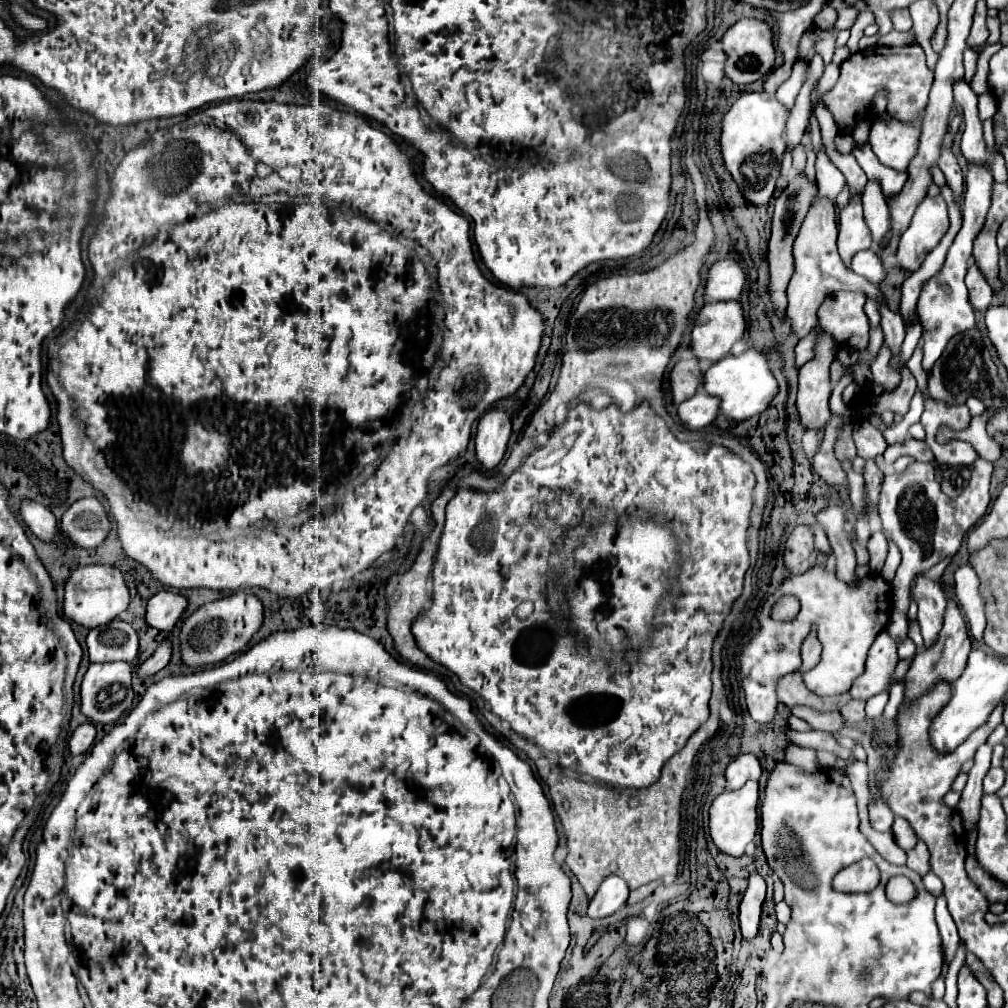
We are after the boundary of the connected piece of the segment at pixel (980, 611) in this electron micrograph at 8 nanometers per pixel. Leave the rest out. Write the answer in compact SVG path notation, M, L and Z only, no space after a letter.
M964 565L954 573L954 579L956 579L956 599L968 619L970 633L974 639L982 639L986 629L986 615L984 615L984 599L978 589L980 585L978 575L970 565Z

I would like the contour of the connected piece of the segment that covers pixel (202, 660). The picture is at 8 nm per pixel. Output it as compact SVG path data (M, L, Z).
M236 593L232 597L206 603L182 621L180 659L188 667L204 667L220 663L230 655L242 651L250 641L250 637L260 629L260 623L262 623L262 603L254 595Z

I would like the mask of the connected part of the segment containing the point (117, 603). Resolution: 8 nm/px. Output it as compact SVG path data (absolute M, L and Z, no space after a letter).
M104 565L76 567L64 583L64 605L62 605L64 619L74 621L86 629L108 625L128 607L128 603L130 603L128 587L122 579L122 573L114 567L104 567Z

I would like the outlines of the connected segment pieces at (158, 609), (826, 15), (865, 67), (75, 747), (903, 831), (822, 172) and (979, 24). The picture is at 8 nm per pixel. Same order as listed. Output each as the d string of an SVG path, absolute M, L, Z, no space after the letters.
M158 591L148 601L146 623L158 631L170 631L184 609L186 609L186 599L182 595L172 591Z
M828 5L826 9L822 9L820 11L820 15L818 15L818 19L816 19L816 27L820 27L820 29L830 29L832 25L834 25L834 21L836 21L836 11Z
M874 45L854 53L850 59L842 63L840 79L836 87L824 95L824 103L832 111L838 129L852 131L852 127L864 117L866 105L872 101L874 91L878 87L886 87L890 93L888 113L902 121L910 121L926 107L932 79L934 79L934 71L926 65L924 51L920 45L908 45L908 47Z
M84 723L80 727L74 729L70 741L68 741L68 747L70 747L70 753L72 755L82 755L90 749L90 745L94 743L94 737L96 737L96 729L92 723Z
M896 817L894 825L892 825L892 833L894 833L894 839L896 839L898 847L902 847L904 851L908 851L908 849L912 849L916 845L916 841L914 841L916 833L914 833L914 829L910 827L910 823L906 819Z
M824 145L816 151L816 181L818 181L818 197L826 195L832 201L836 199L836 195L846 183L840 169L828 159Z
M978 1L978 11L974 13L972 31L968 37L968 47L980 47L988 39L988 27L986 27L986 3Z

